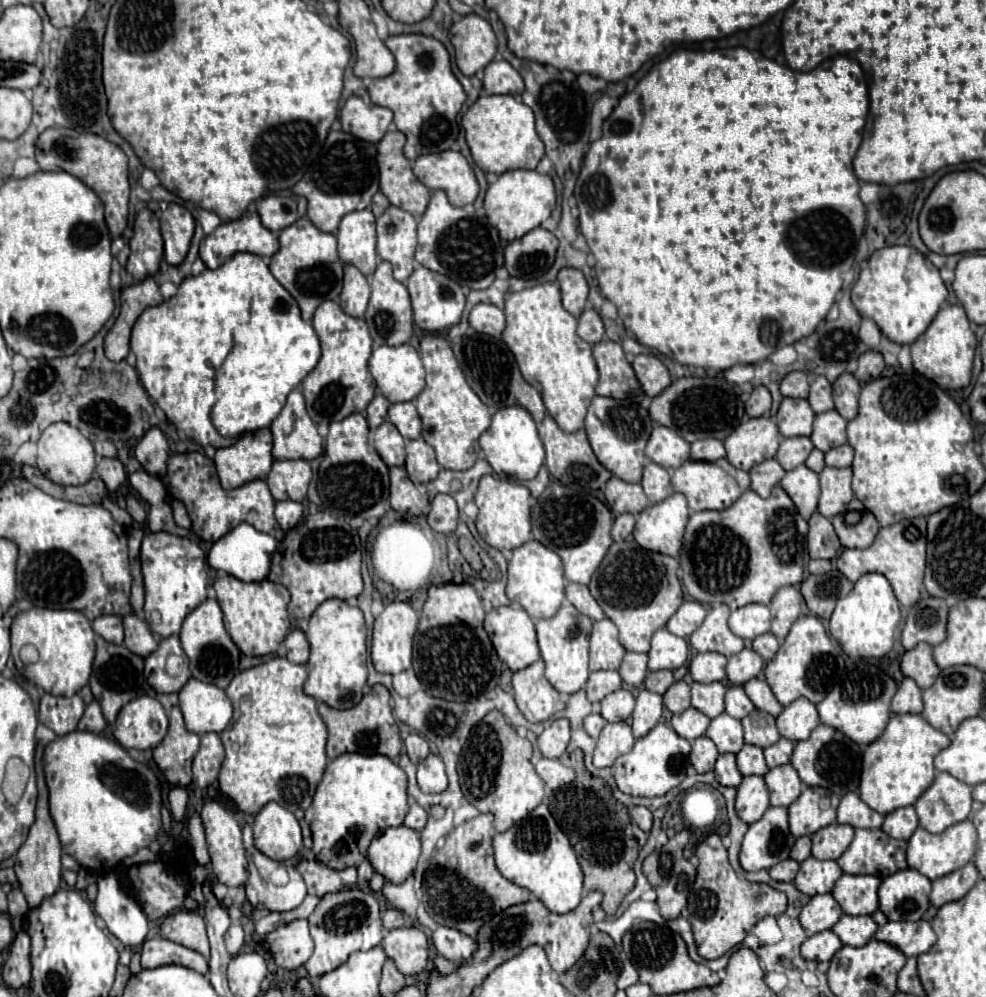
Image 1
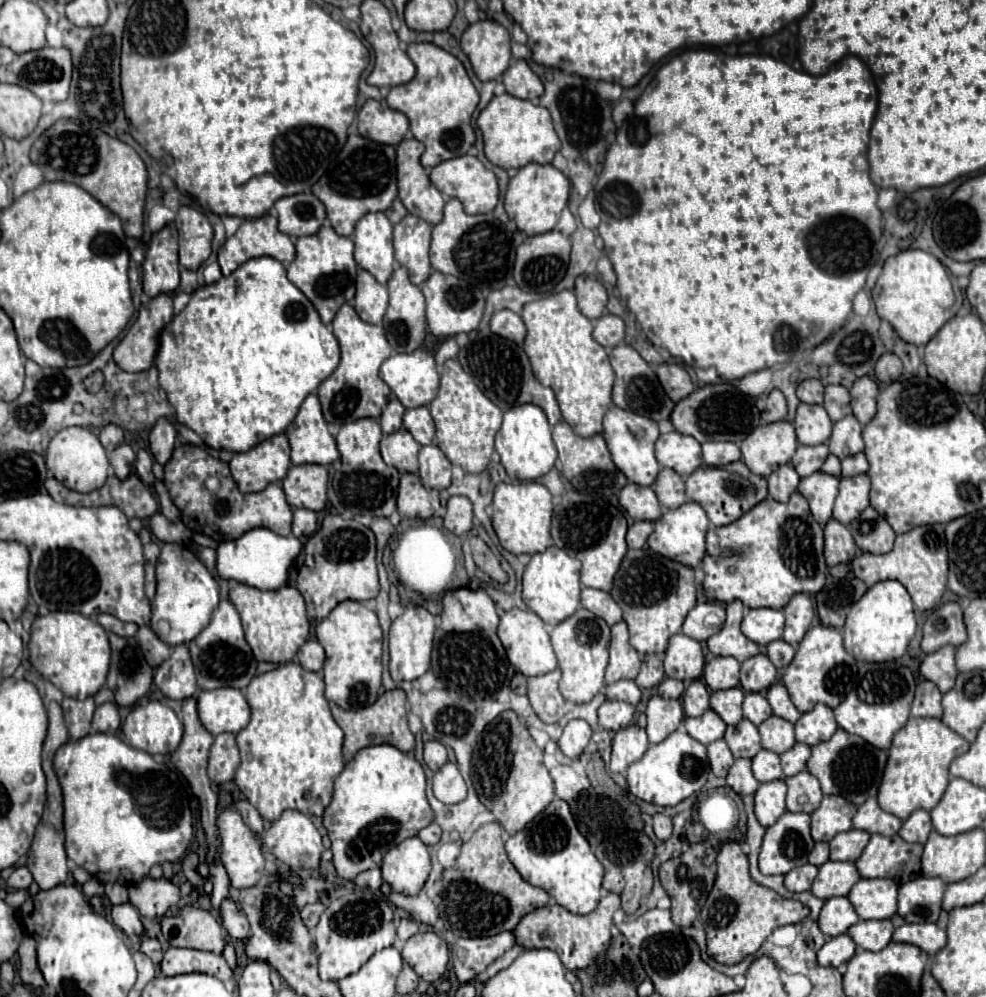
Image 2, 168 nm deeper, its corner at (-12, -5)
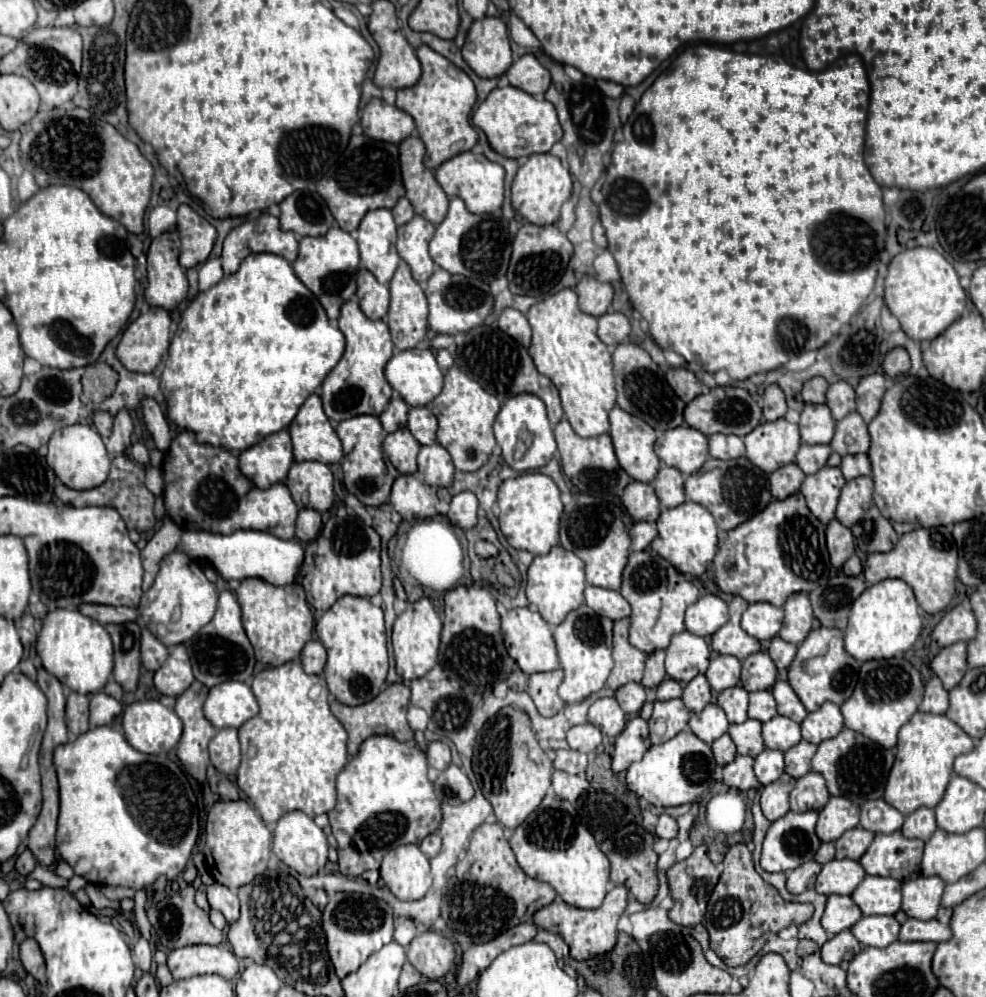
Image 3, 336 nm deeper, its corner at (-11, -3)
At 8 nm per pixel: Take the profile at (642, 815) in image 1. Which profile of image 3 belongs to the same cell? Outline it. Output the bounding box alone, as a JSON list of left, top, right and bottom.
[656,814,678,840]

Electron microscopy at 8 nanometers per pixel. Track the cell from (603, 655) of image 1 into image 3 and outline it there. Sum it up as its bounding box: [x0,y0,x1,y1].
[608,618,646,690]

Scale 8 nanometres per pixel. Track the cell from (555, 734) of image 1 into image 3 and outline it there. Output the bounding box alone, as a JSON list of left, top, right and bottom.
[566,724,602,754]

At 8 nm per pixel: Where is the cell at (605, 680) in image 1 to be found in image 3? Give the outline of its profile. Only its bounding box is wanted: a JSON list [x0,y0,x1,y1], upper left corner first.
[614,682,646,714]

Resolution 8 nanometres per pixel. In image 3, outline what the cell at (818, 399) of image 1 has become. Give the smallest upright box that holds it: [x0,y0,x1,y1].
[826,380,856,420]

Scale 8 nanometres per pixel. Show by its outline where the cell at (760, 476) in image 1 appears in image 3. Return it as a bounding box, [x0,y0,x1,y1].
[770,464,806,500]

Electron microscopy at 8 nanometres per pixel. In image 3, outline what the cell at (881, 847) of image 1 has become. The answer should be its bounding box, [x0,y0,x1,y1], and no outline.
[860,832,924,882]

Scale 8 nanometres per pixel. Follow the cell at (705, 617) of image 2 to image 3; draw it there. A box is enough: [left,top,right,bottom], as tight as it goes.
[686,594,728,636]

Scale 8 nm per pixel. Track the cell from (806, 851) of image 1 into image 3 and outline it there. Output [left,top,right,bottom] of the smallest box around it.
[814,842,834,864]

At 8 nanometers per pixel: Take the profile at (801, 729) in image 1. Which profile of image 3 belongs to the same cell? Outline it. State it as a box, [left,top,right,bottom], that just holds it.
[800,702,844,744]

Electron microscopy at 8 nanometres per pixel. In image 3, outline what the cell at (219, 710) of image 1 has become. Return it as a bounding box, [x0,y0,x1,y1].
[204,682,258,728]

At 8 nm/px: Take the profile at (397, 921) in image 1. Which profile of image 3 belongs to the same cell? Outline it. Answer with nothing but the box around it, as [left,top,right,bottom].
[394,920,418,948]

